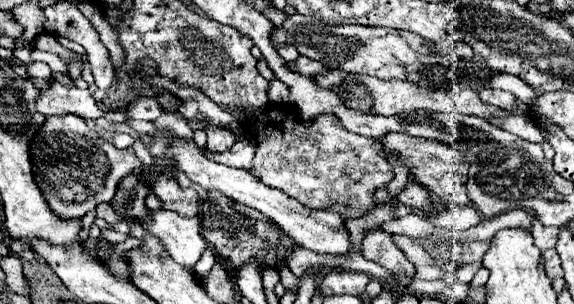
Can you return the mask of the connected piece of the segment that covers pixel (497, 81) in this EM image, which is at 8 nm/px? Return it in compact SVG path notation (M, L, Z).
M498 74L492 78L490 88L504 88L512 94L516 94L520 100L524 100L524 104L528 106L528 112L534 112L534 106L530 104L530 98L538 98L540 94L536 92L536 88L528 86L528 82L524 82L518 76L510 76L510 74Z

